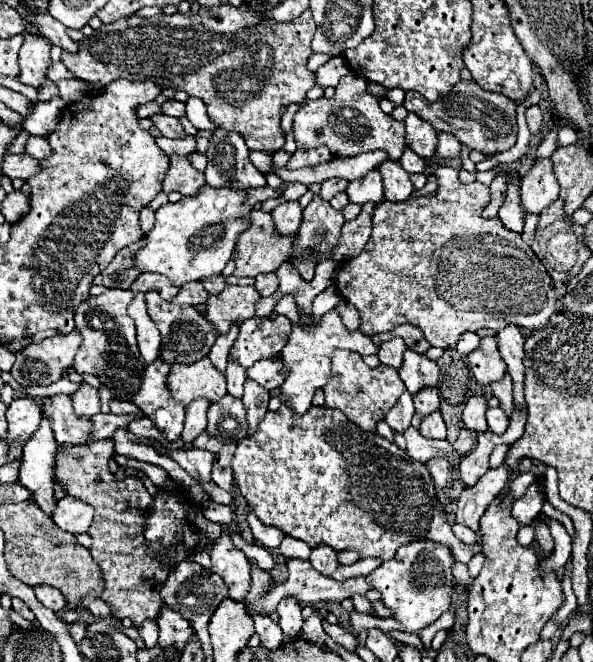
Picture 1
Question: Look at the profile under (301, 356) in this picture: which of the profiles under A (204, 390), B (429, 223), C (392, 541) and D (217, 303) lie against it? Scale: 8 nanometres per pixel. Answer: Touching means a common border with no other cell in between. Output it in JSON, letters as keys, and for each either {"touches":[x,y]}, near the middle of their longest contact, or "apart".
{"A":"apart","B":{"touches":[364,334]},"C":{"touches":[295,411]},"D":"apart"}

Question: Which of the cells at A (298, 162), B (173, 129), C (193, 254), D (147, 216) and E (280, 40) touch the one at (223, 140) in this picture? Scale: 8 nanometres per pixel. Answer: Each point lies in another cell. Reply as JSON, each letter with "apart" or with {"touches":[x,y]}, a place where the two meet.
{"A":"apart","B":"apart","C":{"touches":[234,186]},"D":"apart","E":{"touches":[237,132]}}

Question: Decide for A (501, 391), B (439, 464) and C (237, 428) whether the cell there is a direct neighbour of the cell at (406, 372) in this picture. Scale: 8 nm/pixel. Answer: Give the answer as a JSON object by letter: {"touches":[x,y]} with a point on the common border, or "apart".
{"A":"apart","B":"apart","C":"apart"}

